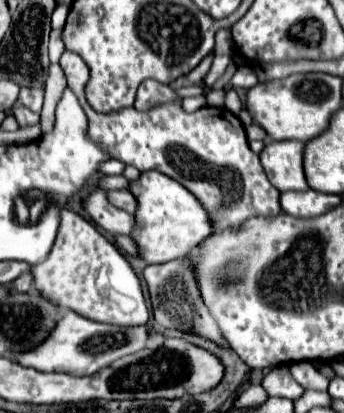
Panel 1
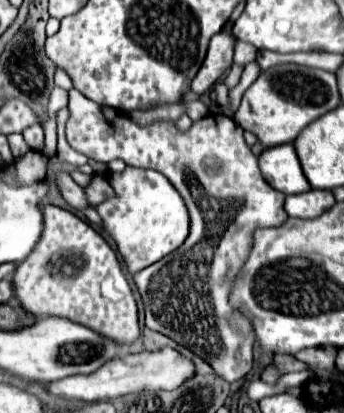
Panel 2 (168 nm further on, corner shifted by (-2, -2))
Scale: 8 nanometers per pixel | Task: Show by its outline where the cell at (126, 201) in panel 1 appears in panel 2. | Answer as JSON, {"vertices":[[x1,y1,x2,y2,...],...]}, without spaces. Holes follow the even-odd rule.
{"vertices":[[94,175,92,177,92,183,84,191,86,191,90,203,94,203,94,207,100,205,100,203,104,203,106,199,114,197,114,189,110,187,110,183,106,181,104,175]]}

